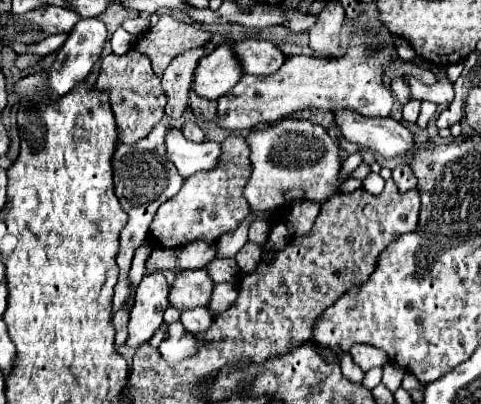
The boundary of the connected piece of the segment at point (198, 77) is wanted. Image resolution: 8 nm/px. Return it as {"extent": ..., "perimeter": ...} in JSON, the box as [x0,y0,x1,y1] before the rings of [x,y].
{"extent":[191,43,243,101],"perimeter":[[[225,43],[199,59],[191,79],[191,87],[201,99],[213,101],[223,97],[231,87],[235,87],[241,73],[243,71],[235,61],[229,43]]]}

